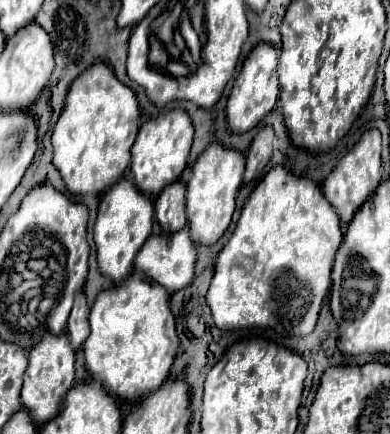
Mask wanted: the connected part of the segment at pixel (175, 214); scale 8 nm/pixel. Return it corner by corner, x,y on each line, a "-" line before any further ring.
173,182
169,184
169,188
163,188
163,192
155,198
155,216
165,234
177,232
187,226
185,192
187,190
181,182

